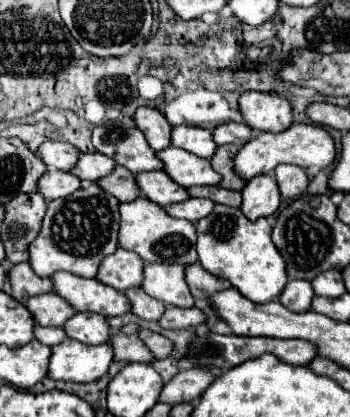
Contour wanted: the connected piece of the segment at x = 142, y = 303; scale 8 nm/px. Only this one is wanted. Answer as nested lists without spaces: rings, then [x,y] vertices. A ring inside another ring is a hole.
[[[133,287],[133,289],[127,289],[125,295],[129,297],[131,301],[131,311],[141,317],[141,319],[147,319],[147,321],[159,321],[161,315],[165,313],[165,305],[149,295],[145,295],[145,291],[141,291],[141,287]]]

